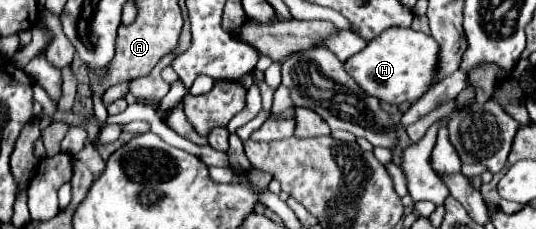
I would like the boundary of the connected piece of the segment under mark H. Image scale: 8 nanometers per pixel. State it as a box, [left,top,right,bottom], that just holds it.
[345,28,439,104]

